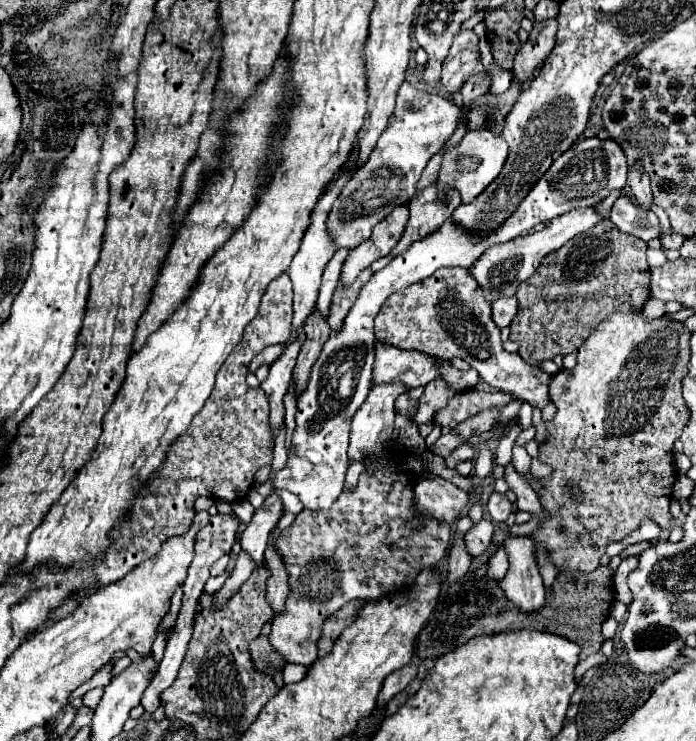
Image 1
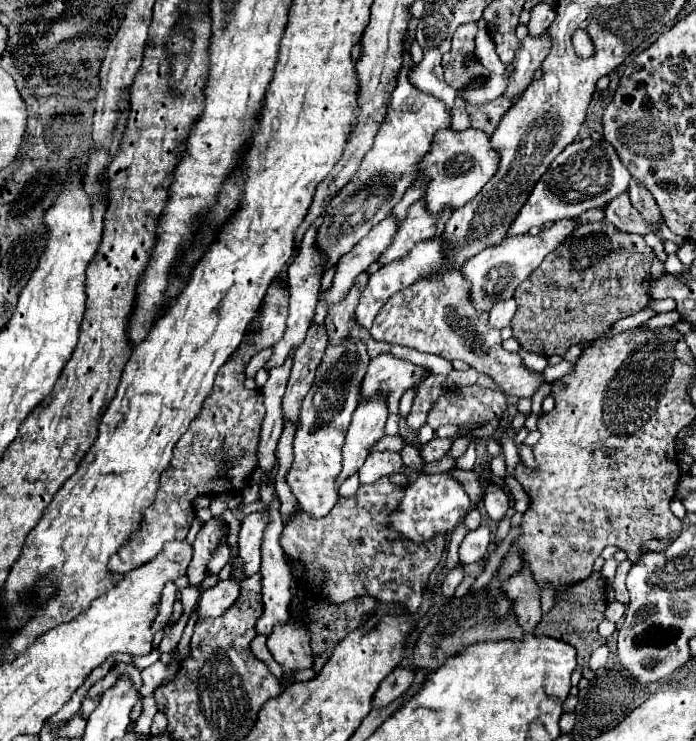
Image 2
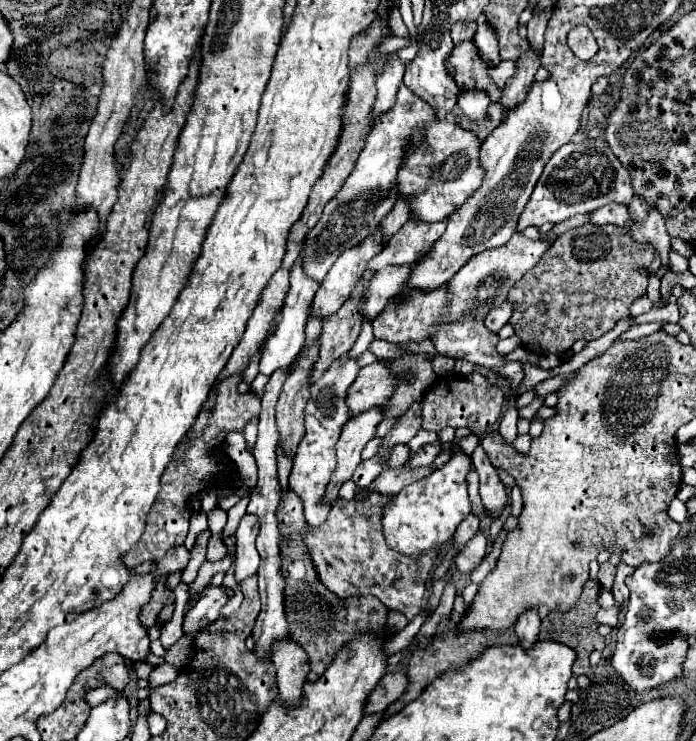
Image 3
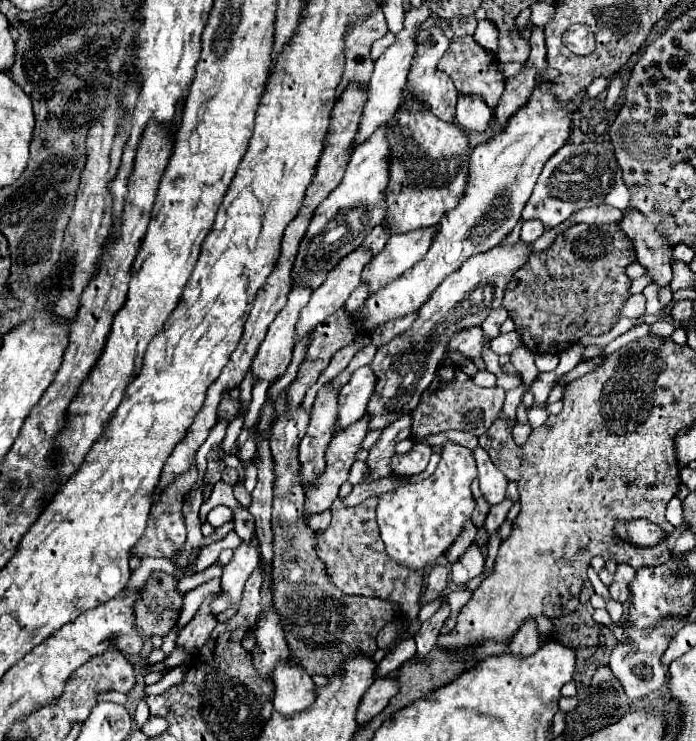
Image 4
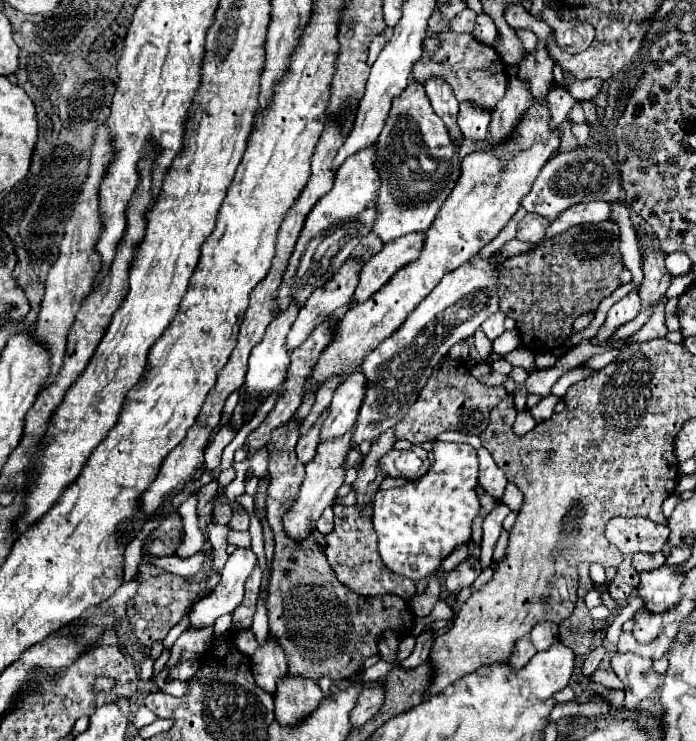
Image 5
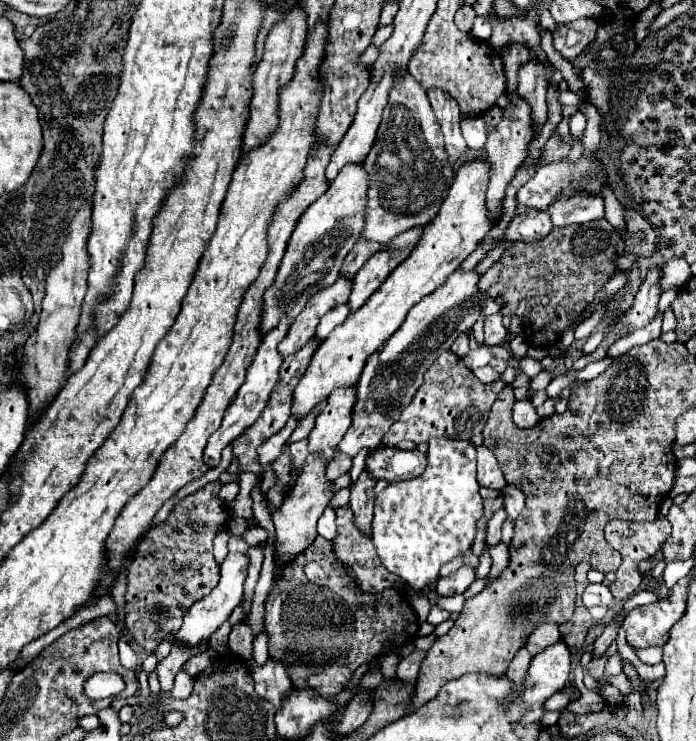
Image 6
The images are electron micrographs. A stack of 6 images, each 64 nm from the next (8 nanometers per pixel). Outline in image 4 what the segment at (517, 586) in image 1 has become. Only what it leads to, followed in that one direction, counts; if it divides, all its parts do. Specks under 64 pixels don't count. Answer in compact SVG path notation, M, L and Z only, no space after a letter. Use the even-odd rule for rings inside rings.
M532 618L524 620L524 624L512 636L512 644L510 644L512 654L520 654L520 656L534 654L538 650L538 646L540 646L538 636L540 636L540 630L538 630L536 620L532 620Z

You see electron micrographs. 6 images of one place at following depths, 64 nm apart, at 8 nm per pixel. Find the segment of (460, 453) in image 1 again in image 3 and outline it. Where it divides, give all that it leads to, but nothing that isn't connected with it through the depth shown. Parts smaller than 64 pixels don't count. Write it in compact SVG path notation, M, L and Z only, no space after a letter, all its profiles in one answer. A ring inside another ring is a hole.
M434 464L430 466L418 466L418 468L410 468L410 466L402 466L402 468L396 468L396 470L384 470L368 488L360 488L360 494L364 496L368 490L380 490L388 496L400 492L404 486L412 484L414 480L420 480L428 474L432 474L436 470Z

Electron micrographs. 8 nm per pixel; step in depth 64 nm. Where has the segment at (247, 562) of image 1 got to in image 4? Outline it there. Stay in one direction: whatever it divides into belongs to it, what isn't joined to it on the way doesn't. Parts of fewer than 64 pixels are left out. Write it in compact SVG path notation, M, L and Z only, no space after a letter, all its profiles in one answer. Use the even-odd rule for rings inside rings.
M216 594L208 596L202 606L198 608L198 612L194 614L194 618L180 630L178 636L178 646L180 648L188 648L190 654L196 654L196 650L200 650L200 646L206 642L208 634L214 630L214 626L218 624L216 616L210 612L210 602L216 598Z

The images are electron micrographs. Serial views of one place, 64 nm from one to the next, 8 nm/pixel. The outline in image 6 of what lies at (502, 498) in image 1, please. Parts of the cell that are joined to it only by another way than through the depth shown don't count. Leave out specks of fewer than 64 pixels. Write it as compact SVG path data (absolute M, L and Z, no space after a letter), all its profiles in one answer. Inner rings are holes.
M478 446L478 482L484 488L492 488L492 490L502 490L506 486L504 474L496 462L496 456L486 448L486 446Z

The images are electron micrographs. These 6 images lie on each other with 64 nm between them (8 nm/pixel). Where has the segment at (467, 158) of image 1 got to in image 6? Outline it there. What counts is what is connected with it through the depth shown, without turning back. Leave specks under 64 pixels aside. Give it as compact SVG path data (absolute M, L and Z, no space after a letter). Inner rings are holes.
M400 72L396 78L398 82L384 108L376 142L366 156L370 190L366 228L360 238L380 244L390 242L406 230L424 228L438 214L440 202L446 198L456 176L424 88L408 72Z

